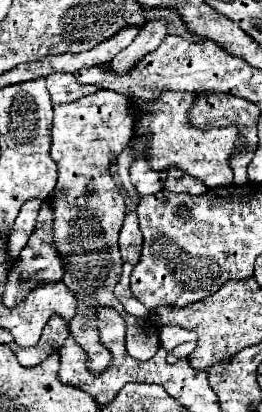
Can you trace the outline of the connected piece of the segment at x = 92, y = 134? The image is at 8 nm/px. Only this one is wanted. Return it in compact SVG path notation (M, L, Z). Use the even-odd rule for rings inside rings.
M109 90L83 96L77 102L55 106L53 118L53 144L51 158L57 164L59 180L53 194L55 208L55 248L59 250L65 262L63 284L77 296L77 314L69 324L69 332L81 348L89 354L89 366L95 374L103 372L109 366L109 352L99 342L95 326L95 310L101 306L111 306L123 316L126 322L126 348L135 359L151 359L160 347L157 327L147 325L143 318L133 318L125 314L121 302L115 298L113 288L119 282L121 274L121 256L119 256L119 232L125 218L125 202L119 186L109 174L109 166L115 158L127 148L133 136L133 112L129 98Z

